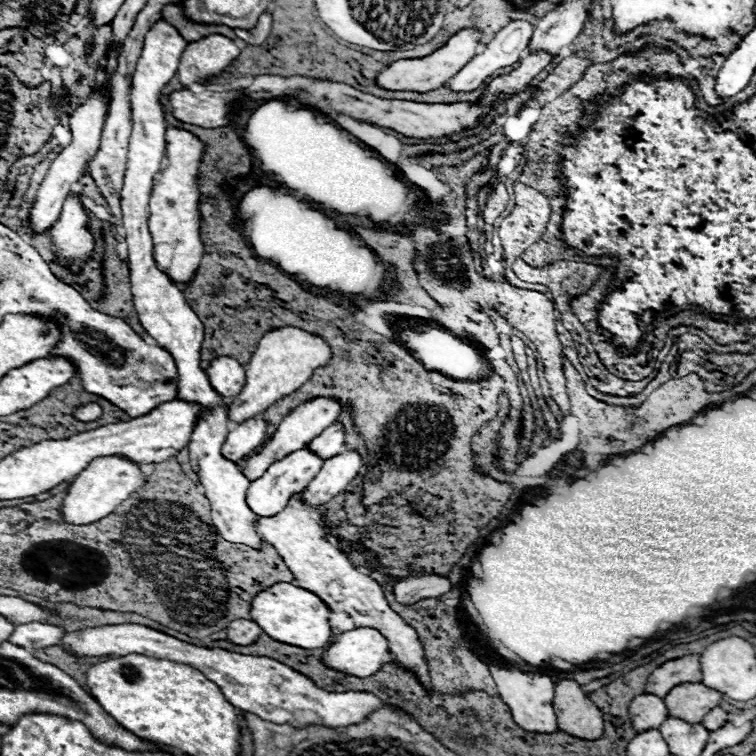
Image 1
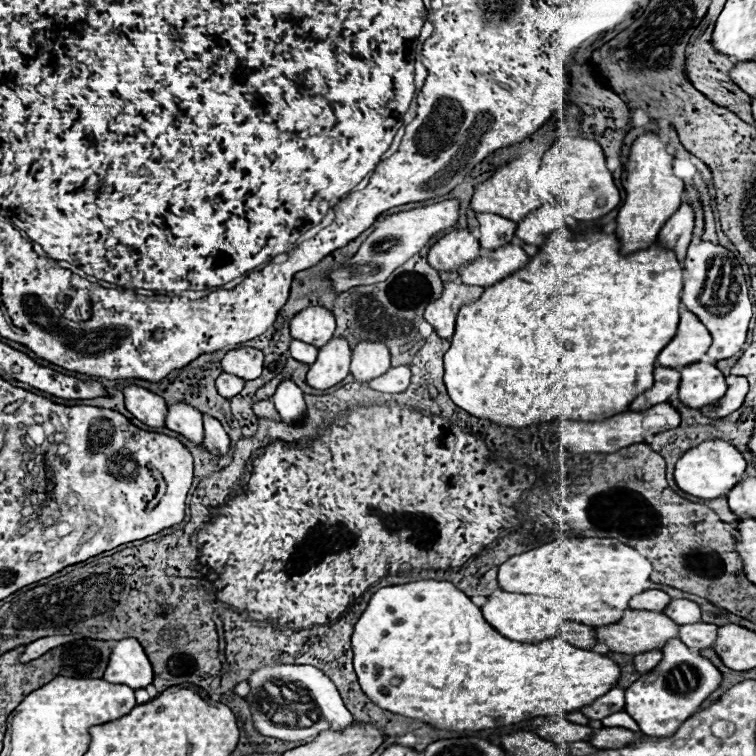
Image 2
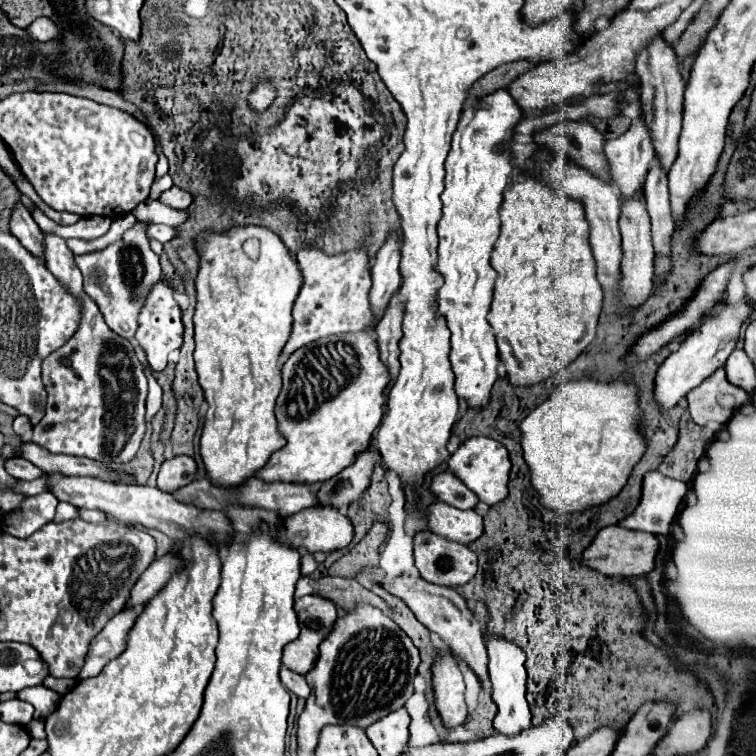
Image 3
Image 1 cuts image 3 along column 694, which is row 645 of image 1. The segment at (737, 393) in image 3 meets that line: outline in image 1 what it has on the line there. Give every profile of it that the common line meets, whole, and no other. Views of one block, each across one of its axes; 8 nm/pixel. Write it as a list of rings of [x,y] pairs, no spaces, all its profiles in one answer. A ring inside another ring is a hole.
[[[298,494],[290,498],[288,506],[280,514],[272,518],[260,518],[256,530],[266,542],[270,542],[276,548],[276,552],[282,556],[286,566],[292,570],[300,588],[320,594],[320,598],[328,602],[328,608],[332,612],[346,612],[354,620],[356,628],[378,630],[388,640],[388,650],[392,654],[392,660],[412,670],[416,678],[420,678],[426,690],[432,688],[430,670],[424,658],[424,648],[416,630],[408,626],[394,610],[390,610],[384,598],[384,590],[378,582],[374,582],[368,574],[356,570],[342,550],[338,550],[336,546],[332,546],[328,540],[322,538],[322,526],[310,516],[308,506],[300,500]]]

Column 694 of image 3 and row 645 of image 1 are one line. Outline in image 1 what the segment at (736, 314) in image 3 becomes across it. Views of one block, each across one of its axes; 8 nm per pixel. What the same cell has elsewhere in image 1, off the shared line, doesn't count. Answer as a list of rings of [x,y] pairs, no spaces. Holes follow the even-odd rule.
[[[354,628],[332,640],[332,646],[326,648],[322,662],[332,670],[358,678],[372,676],[390,662],[388,642],[374,628]]]

